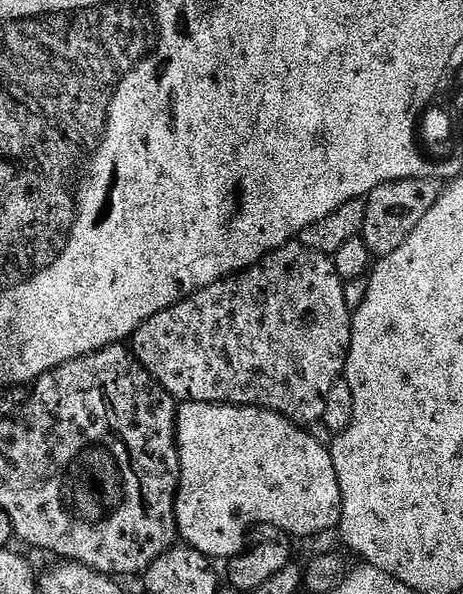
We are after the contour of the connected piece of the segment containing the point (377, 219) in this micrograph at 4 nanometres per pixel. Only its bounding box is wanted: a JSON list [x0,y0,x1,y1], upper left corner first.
[362,178,441,256]

